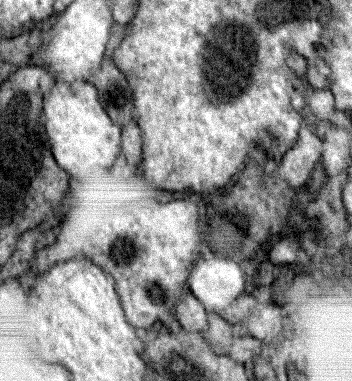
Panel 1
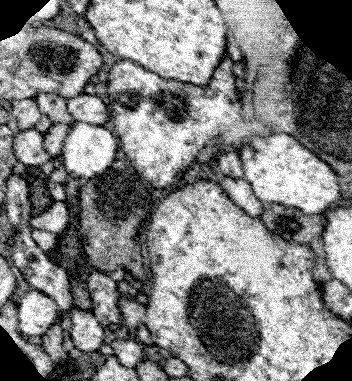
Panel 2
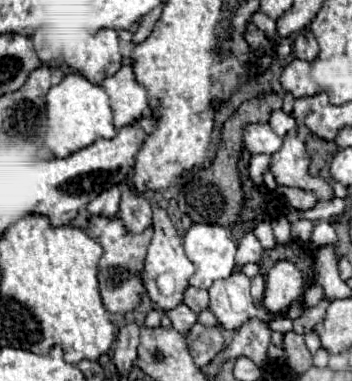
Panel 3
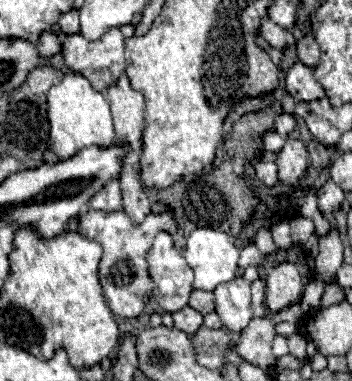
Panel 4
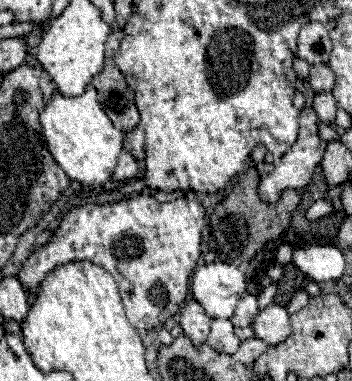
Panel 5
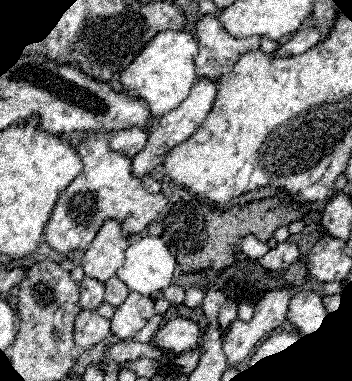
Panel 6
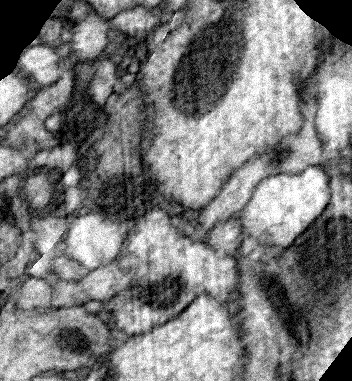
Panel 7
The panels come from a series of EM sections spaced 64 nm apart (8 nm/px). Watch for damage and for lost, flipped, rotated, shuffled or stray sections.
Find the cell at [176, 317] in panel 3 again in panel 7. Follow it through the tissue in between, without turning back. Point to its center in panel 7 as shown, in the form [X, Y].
[65, 294]

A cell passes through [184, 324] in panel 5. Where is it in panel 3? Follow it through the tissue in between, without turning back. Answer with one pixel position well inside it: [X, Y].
[168, 271]

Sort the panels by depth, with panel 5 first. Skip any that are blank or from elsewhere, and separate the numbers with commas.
5, 1, 2, 7, 6, 4, 3

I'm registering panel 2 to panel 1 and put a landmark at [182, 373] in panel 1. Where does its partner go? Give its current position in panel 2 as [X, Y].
[51, 57]

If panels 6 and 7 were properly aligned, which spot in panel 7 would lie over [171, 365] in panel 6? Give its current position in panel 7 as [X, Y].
[8, 202]

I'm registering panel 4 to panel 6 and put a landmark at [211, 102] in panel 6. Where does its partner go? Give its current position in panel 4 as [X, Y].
[135, 105]

